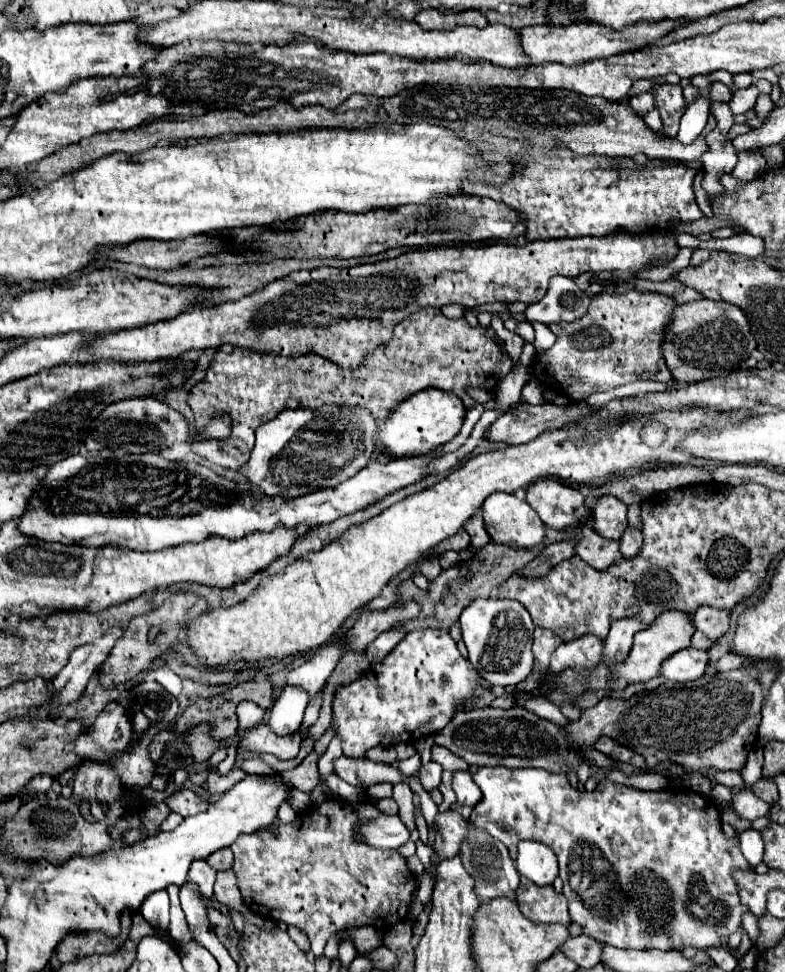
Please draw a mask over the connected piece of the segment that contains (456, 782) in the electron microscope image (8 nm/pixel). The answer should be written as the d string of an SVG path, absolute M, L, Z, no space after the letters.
M455 772L453 776L453 790L457 794L457 802L465 806L475 806L481 800L481 790L473 782L469 772Z

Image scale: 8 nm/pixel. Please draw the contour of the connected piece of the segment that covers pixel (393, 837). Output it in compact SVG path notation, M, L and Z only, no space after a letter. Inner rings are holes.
M381 814L377 820L357 824L357 840L373 848L399 848L409 840L409 830L399 816Z

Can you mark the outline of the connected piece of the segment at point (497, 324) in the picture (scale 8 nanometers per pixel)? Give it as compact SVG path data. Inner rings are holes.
M493 314L491 328L493 328L493 330L497 332L497 336L503 340L505 350L507 350L507 356L509 356L509 358L513 360L513 364L517 366L517 364L519 364L519 354L521 354L521 348L523 348L523 338L521 338L519 334L515 334L515 332L505 330L503 320L501 320L497 314Z

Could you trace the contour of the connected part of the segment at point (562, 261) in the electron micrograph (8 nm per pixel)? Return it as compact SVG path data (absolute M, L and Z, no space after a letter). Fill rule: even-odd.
M615 232L603 238L551 238L551 240L535 240L525 246L507 246L507 244L491 244L491 246L437 246L429 250L413 250L401 254L391 260L381 260L373 264L361 264L353 268L313 268L291 272L285 278L279 278L267 284L263 290L249 294L237 302L221 302L201 310L183 312L175 318L161 320L155 324L147 324L141 328L121 330L113 334L103 334L89 340L79 348L79 362L89 360L117 360L117 362L155 362L159 358L179 356L187 350L203 350L215 348L221 344L233 344L237 348L249 348L253 352L273 352L281 356L301 356L315 352L339 364L341 368L357 368L365 354L385 344L397 320L405 316L433 306L441 308L445 304L461 304L469 308L477 308L489 302L539 302L545 292L549 278L567 276L575 278L583 272L631 272L639 274L645 268L651 268L649 262L667 258L673 260L679 254L679 246L675 244L673 234L643 234L631 236L625 232Z

